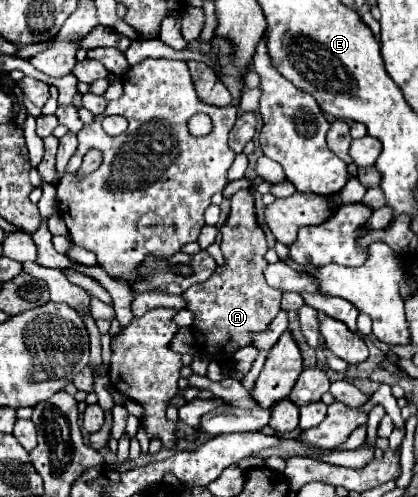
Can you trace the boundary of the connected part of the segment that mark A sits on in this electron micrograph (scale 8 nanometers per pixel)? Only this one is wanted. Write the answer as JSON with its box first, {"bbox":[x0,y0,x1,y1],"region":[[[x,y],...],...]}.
{"bbox":[182,188,282,360],"region":[[[242,188],[232,196],[230,214],[220,226],[220,236],[220,248],[226,260],[224,266],[218,266],[208,280],[188,288],[182,298],[186,300],[186,308],[196,314],[190,330],[202,354],[214,360],[232,360],[240,348],[252,344],[254,334],[268,330],[270,322],[280,312],[282,298],[282,292],[268,286],[264,278],[264,268],[268,266],[264,254],[268,252],[268,244],[256,220],[254,194],[250,188]]]}

